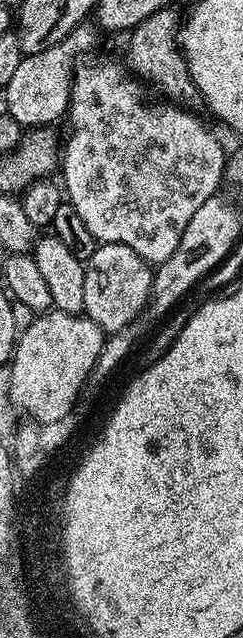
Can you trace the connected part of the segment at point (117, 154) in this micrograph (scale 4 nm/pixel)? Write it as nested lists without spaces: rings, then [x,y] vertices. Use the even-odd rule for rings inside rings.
[[[95,58],[79,61],[73,70],[71,100],[66,113],[68,139],[63,139],[62,153],[58,163],[62,189],[67,202],[72,205],[74,212],[78,212],[78,216],[82,216],[86,228],[90,228],[90,236],[94,236],[97,243],[126,244],[126,248],[134,248],[134,252],[138,252],[138,256],[142,256],[142,260],[146,260],[150,264],[159,264],[170,260],[170,256],[174,256],[174,248],[178,248],[178,240],[182,240],[182,232],[186,232],[186,224],[190,224],[190,216],[194,216],[194,212],[198,212],[198,208],[202,208],[202,204],[206,204],[206,200],[210,200],[219,191],[216,189],[221,189],[224,181],[226,150],[224,154],[224,146],[216,139],[215,132],[210,130],[198,117],[186,111],[188,109],[185,107],[162,100],[158,104],[150,104],[144,96],[143,83],[132,74],[123,61]]]

